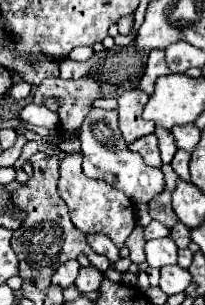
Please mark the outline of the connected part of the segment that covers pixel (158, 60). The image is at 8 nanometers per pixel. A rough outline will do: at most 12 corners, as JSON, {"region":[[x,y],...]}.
{"region":[[162,49],[150,51],[140,89],[154,93],[156,79],[172,73]]}

